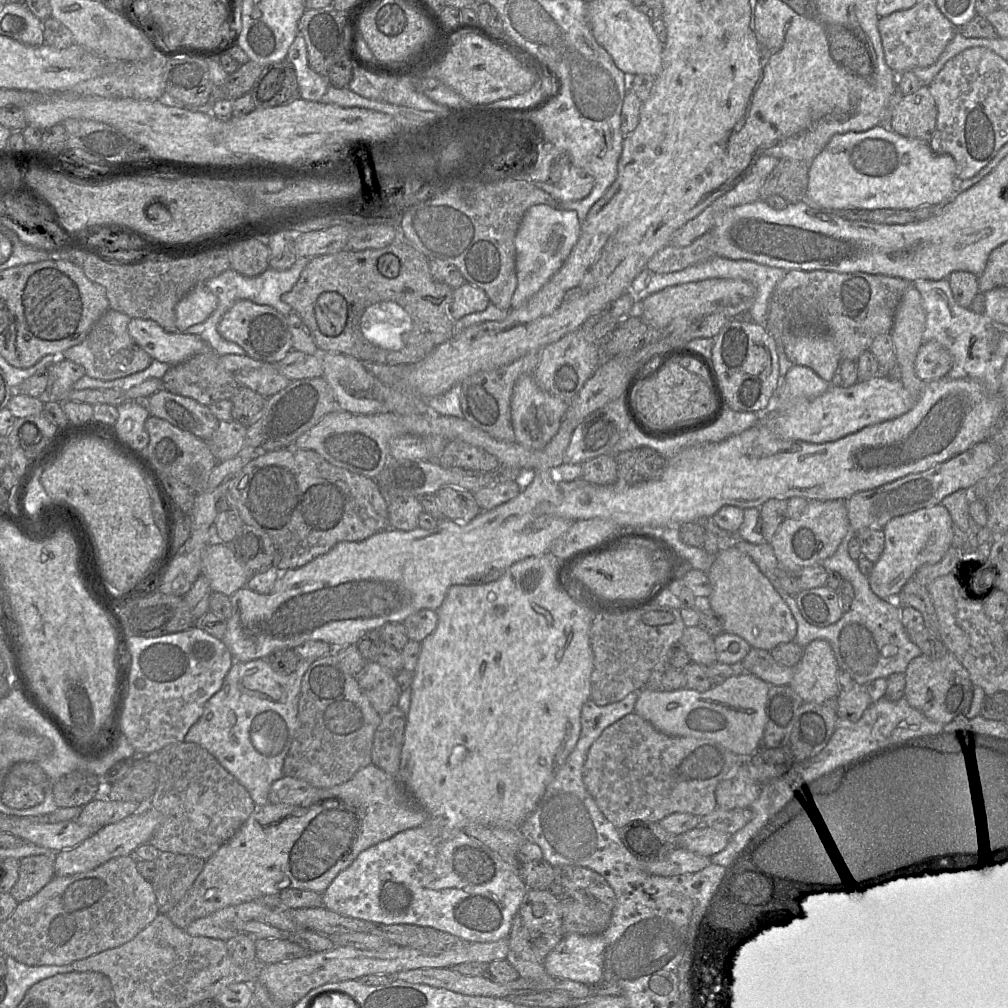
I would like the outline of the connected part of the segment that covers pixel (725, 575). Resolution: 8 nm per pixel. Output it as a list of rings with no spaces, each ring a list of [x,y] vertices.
[[[736,547],[719,552],[707,576],[712,587],[708,597],[710,605],[715,615],[722,620],[724,632],[742,637],[753,648],[768,651],[778,644],[794,641],[797,634],[797,622],[790,608],[749,555]]]

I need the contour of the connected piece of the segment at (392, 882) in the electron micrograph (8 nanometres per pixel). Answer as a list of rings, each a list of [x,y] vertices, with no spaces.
[[[429,825],[406,829],[362,851],[322,893],[323,906],[342,916],[381,925],[416,925],[449,933],[470,943],[507,938],[512,919],[528,887],[518,873],[483,843],[462,829]]]

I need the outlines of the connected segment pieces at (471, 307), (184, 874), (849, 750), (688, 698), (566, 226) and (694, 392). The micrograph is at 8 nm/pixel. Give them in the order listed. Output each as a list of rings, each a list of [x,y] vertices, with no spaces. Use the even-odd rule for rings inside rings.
[[[469,283],[453,289],[450,317],[456,321],[468,314],[484,311],[490,304],[486,293]]]
[[[160,852],[154,862],[156,874],[151,884],[158,914],[167,915],[191,888],[203,870],[205,860],[193,855]]]
[[[883,696],[872,702],[857,722],[839,724],[820,753],[804,761],[794,762],[786,773],[762,785],[758,797],[749,808],[752,812],[751,820],[740,830],[730,835],[726,847],[710,857],[711,862],[724,867],[728,865],[759,830],[793,800],[793,796],[827,773],[838,767],[854,765],[872,753],[898,746],[910,739],[942,733],[944,725],[927,718],[920,711],[911,707],[904,697],[898,700],[889,700]]]
[[[743,673],[715,683],[705,692],[688,688],[673,691],[643,688],[635,702],[634,713],[666,735],[709,739],[747,759],[762,744],[770,686],[750,673]]]
[[[537,204],[525,212],[515,236],[517,286],[511,309],[523,306],[562,267],[580,234],[581,222],[573,210]]]
[[[688,357],[674,358],[658,376],[640,382],[632,392],[632,404],[645,425],[657,432],[712,417],[721,409],[707,370],[697,360]]]

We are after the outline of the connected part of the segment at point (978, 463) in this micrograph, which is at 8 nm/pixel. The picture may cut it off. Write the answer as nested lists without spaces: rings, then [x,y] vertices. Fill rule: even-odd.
[[[984,440],[926,471],[909,474],[882,486],[857,492],[845,499],[850,526],[857,532],[866,528],[883,529],[894,517],[940,504],[943,498],[957,490],[972,490],[998,460],[999,451],[996,446]]]

